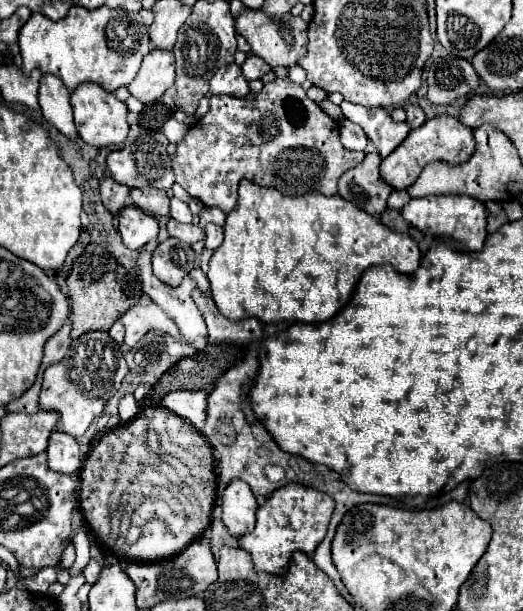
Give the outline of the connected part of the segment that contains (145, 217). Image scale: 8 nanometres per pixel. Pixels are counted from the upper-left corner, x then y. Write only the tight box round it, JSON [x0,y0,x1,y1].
[118,206,158,250]

